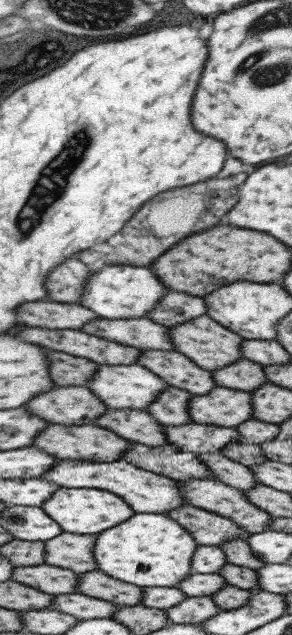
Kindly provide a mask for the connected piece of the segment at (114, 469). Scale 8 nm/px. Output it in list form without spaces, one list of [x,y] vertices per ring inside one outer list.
[[[56,459],[39,478],[54,483],[59,488],[95,488],[111,492],[121,497],[134,513],[163,514],[185,504],[180,487],[176,487],[176,480],[145,471],[121,459],[109,463],[85,459]]]

